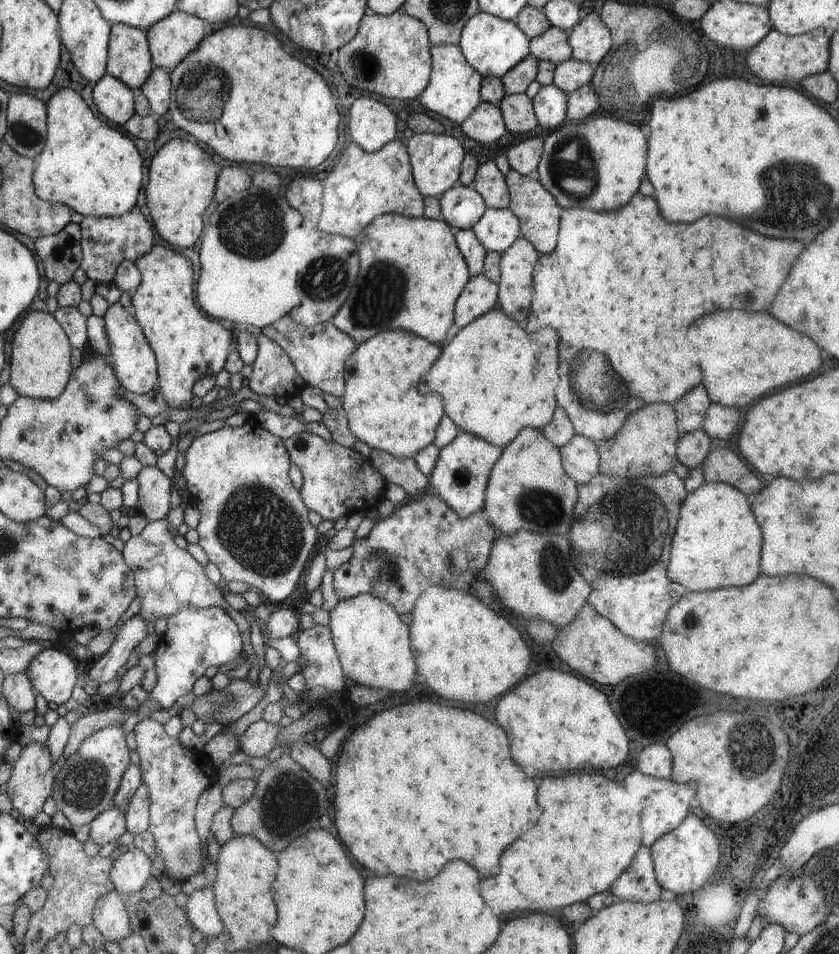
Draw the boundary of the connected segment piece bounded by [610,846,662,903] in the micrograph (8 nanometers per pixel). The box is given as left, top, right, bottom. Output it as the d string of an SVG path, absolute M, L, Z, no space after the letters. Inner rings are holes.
M642 846L642 854L634 857L630 870L625 870L610 888L619 899L635 903L651 903L662 896L661 883L654 876L652 850Z

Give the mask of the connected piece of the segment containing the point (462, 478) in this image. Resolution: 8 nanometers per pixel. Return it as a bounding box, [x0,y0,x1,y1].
[429,431,503,518]

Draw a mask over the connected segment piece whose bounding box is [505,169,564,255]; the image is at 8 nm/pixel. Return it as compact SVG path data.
M510 169L505 174L505 179L509 185L509 194L512 196L509 209L521 221L521 236L533 243L541 255L550 254L556 248L559 218L564 208L536 177L521 175Z

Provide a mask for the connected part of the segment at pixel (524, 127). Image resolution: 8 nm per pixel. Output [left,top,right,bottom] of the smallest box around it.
[498,93,539,134]

